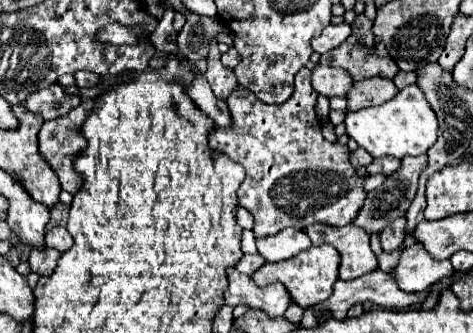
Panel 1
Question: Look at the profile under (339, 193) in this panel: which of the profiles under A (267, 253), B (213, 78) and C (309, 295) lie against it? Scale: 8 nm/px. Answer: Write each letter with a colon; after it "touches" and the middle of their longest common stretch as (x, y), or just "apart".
A: touches (281, 230)
B: touches (231, 92)
C: apart

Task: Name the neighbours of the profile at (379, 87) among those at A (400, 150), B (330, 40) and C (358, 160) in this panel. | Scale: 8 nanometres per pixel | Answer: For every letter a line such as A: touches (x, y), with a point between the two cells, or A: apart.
A: touches (372, 106)
B: apart
C: apart

